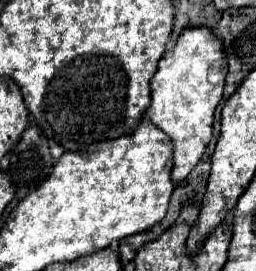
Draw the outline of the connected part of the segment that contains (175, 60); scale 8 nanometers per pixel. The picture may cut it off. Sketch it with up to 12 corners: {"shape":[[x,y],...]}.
{"shape":[[186,27],[150,81],[146,117],[174,143],[174,183],[212,139],[228,63]]}

